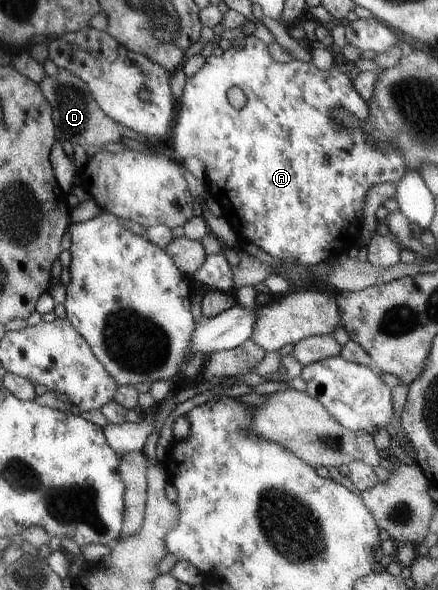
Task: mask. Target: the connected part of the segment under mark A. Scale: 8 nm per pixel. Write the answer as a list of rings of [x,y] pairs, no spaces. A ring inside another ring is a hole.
[[[246,36],[242,41],[240,47],[231,47],[226,51],[222,52],[220,56],[206,56],[204,63],[202,66],[192,75],[185,79],[185,84],[182,89],[182,93],[180,93],[180,97],[176,100],[175,103],[175,117],[173,118],[173,123],[171,125],[171,138],[172,138],[172,149],[174,150],[174,157],[176,160],[182,161],[186,159],[186,157],[196,157],[200,159],[202,163],[204,163],[204,181],[206,183],[206,191],[209,195],[213,196],[216,199],[216,203],[220,203],[221,207],[221,215],[224,215],[225,220],[228,222],[228,225],[232,227],[232,229],[240,229],[240,235],[244,237],[244,239],[250,239],[249,243],[252,243],[258,247],[258,249],[262,249],[264,253],[268,253],[272,259],[278,259],[278,261],[282,261],[284,263],[295,263],[296,265],[304,265],[304,267],[316,266],[320,262],[327,261],[328,259],[338,256],[341,253],[347,253],[350,248],[356,247],[354,242],[356,241],[358,232],[358,217],[360,217],[360,209],[362,209],[362,201],[364,201],[364,195],[366,195],[366,191],[372,187],[372,185],[380,185],[381,183],[386,182],[397,182],[402,175],[404,175],[404,171],[406,171],[404,161],[402,159],[402,155],[398,153],[398,149],[394,148],[394,145],[390,145],[390,141],[388,143],[372,143],[372,141],[368,141],[366,139],[366,131],[364,129],[360,129],[358,126],[356,127],[340,127],[340,123],[336,123],[330,115],[334,113],[334,111],[338,111],[338,109],[344,109],[346,113],[350,113],[350,115],[356,115],[356,117],[362,121],[366,115],[368,115],[368,107],[366,107],[366,101],[356,93],[356,89],[354,89],[354,85],[352,85],[352,81],[346,76],[346,74],[340,72],[336,67],[332,67],[328,70],[320,70],[314,67],[311,62],[302,62],[300,60],[292,60],[288,61],[288,63],[278,63],[270,58],[268,51],[266,51],[266,45],[261,42],[259,39],[256,39],[254,36]],[[235,85],[239,87],[246,98],[244,106],[241,109],[236,110],[228,101],[226,100],[226,91],[230,88],[230,86]]]

